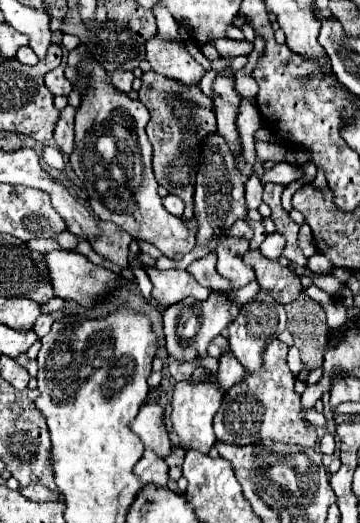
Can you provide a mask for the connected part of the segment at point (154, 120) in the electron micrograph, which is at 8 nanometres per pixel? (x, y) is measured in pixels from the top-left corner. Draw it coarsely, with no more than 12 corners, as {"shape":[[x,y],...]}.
{"shape":[[155,71],[141,77],[159,185],[193,217],[199,143],[213,101]]}

